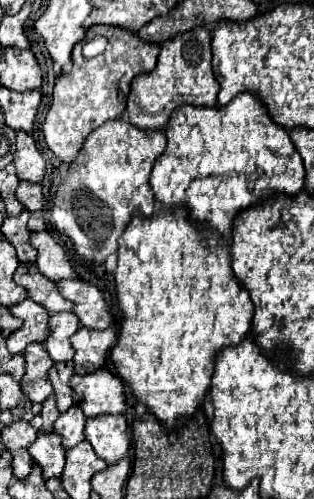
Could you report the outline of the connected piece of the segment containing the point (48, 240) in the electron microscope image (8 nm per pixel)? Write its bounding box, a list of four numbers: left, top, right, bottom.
[30,230,76,282]

